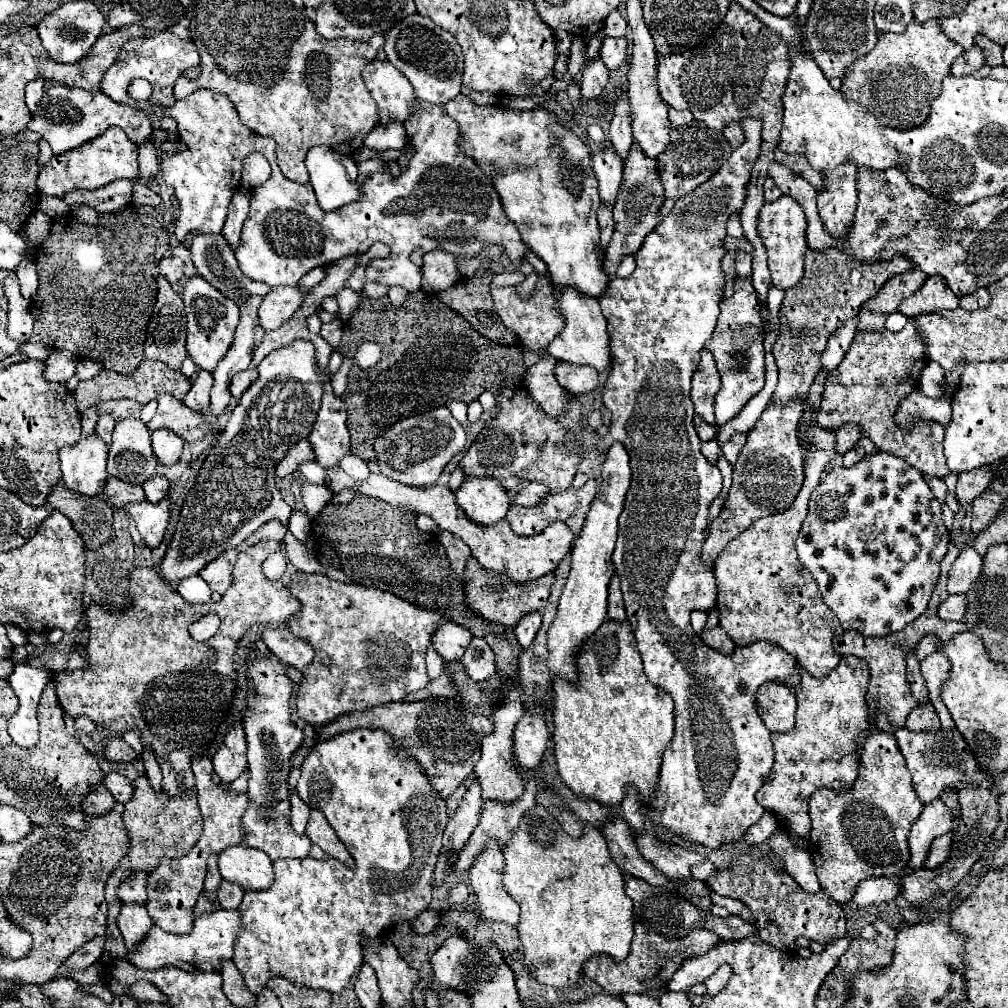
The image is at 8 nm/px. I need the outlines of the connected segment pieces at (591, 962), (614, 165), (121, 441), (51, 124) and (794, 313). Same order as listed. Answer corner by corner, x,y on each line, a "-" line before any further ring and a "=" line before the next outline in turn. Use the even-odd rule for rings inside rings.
637,922
635,924
635,938
631,942
631,950
629,950
629,956
625,960
615,962
607,954
595,954
585,962
583,972
587,978
597,982
605,992
609,992
613,996
623,996
627,992
663,994
667,990
669,980
683,966
685,960
689,960
693,956
707,954
719,942
721,942
721,936
711,932
711,930
695,930
695,932
687,934
685,938
665,938
665,936
659,936
659,934
643,928
643,924
=
605,148
601,154
591,158
591,166
595,170
595,176
599,180
599,196
605,204
613,206
615,196
619,192
621,174
623,174
623,160
611,150
=
135,418
117,422
107,460
109,476
141,486
155,476
157,464
151,450
151,430
=
51,86
37,104
35,116
27,124
29,130
39,132
49,142
53,154
63,154
81,146
87,140
101,136
109,126
119,126
121,130
129,132
129,138
135,144
141,144
151,136
151,120
143,110
117,104
103,92
87,92
83,88
67,86
=
809,250
805,256
805,276
799,286
785,290
785,298
781,304
779,320
781,334
773,344
773,356
779,368
779,384
773,392
773,400
777,404
791,404
791,400
805,400
811,390
811,380
815,380
815,372
819,372
821,362
819,356
827,346
829,336
839,328
839,324
857,316
857,308
871,296
879,292
879,288
893,278
895,274
911,270
913,264
895,256
887,262
859,262
843,252
827,250
825,254

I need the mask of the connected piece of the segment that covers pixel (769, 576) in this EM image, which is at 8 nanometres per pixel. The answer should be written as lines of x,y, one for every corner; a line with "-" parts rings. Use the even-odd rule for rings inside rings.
805,404
797,436
803,448
805,480
795,502
785,512
759,518
755,524
751,524
751,528
727,544
727,548
715,560
713,574
717,578
719,590
719,626
731,636
731,640
735,640
735,646
749,646
751,642
759,640
773,642
799,660
799,666
811,676
823,678
841,660
833,648
833,638
841,636
845,630
839,620
835,620
835,614
823,604
811,572
799,564
795,540
801,522
807,516
809,494
817,488
823,468
833,458
835,434
831,430
821,430
813,422
811,406

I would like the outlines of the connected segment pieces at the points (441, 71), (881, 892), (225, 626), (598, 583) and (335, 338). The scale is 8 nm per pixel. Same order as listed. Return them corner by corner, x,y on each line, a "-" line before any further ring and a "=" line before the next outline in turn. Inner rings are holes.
421,14
403,18
387,32
383,50
387,54
387,60
409,78
419,100
443,106
461,92
463,52
457,40
447,30
439,28
431,18
425,18
=
899,876
869,878
857,884
855,894
847,902
849,910
863,910
871,904
885,904
899,894
=
271,520
247,538
255,542
261,540
259,544
245,552
239,552
243,546
227,550
199,572
213,592
223,594
231,586
219,602
189,604
163,582
157,570
135,570
129,578
129,606
115,608
93,604
85,610
91,666
83,670
55,672
55,688
63,710
73,718
87,716
103,726
99,734
89,734
93,740
97,738
95,742
107,738
109,731
118,735
128,731
139,734
143,748
153,750
163,770
163,790
167,794
179,796
179,792
193,792
195,778
191,772
191,760
195,756
213,758
219,744
223,744
223,736
233,724
241,724
245,716
247,696
251,694
253,684
237,680
233,660
243,634
247,634
253,624
285,622
299,610
299,602
289,590
279,580
267,580
261,572
261,562
281,550
285,532
287,528
279,520
-
207,612
215,612
221,618
221,626
215,636
197,642
191,638
189,626
201,620
=
615,442
605,462
601,464
601,486
597,492
597,498
591,502
589,514
585,518
585,526
579,534
579,538
573,544
571,550
571,572
565,582
563,594
559,598
559,610
553,626
549,628
549,658
547,666
551,674
567,676
567,680
575,678
575,664
573,656
579,650
579,646
605,622
607,618
607,586
615,572
611,554
617,540
617,522
619,514
623,512
625,494
631,484
631,468
629,468
629,456
623,444
=
335,318
333,321
327,324
323,324
321,327
321,337
329,342
335,351
339,351
339,344
343,333
344,324

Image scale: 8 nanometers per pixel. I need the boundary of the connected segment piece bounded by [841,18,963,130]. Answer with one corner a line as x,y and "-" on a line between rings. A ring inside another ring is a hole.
933,18
927,24
911,22
903,34
879,34
877,46
847,68
841,92
847,100
855,100
873,116
879,116
881,124
907,130
919,122
919,112
929,110
943,78
951,72
951,64
961,52
963,46
945,36
939,20

